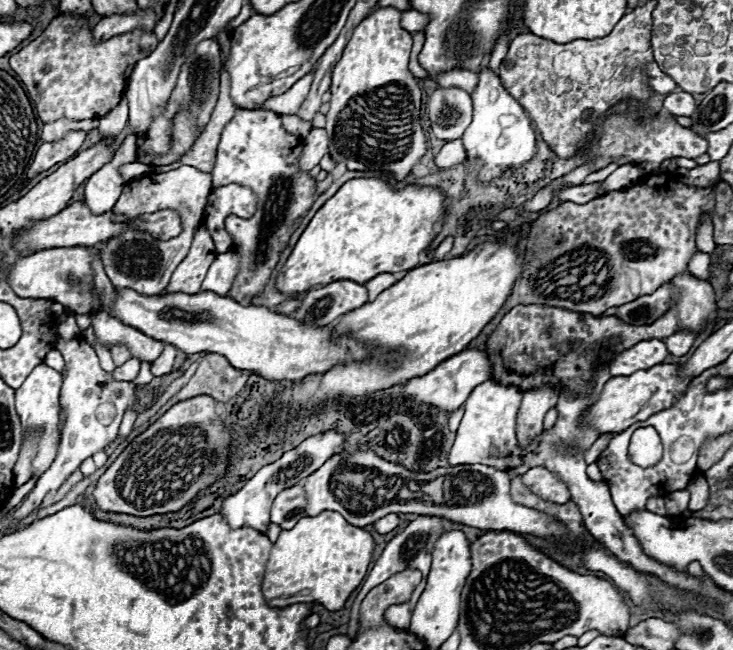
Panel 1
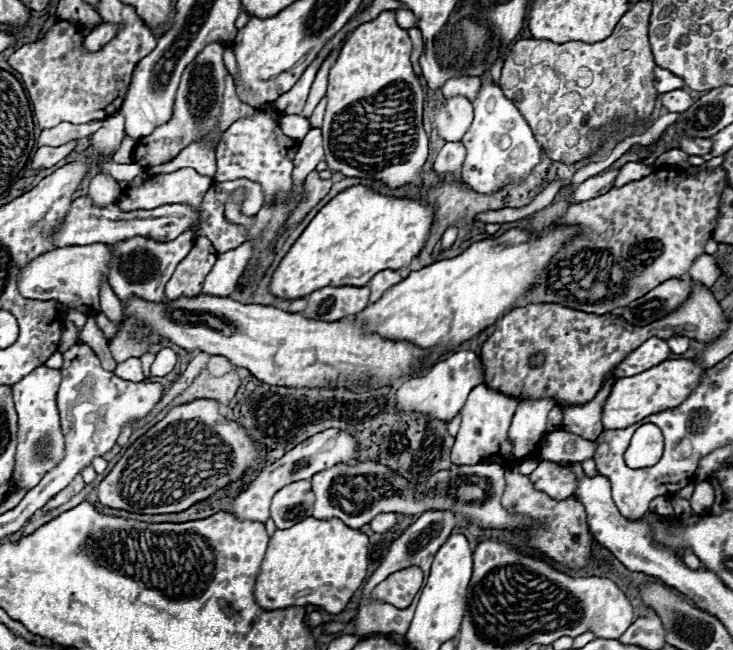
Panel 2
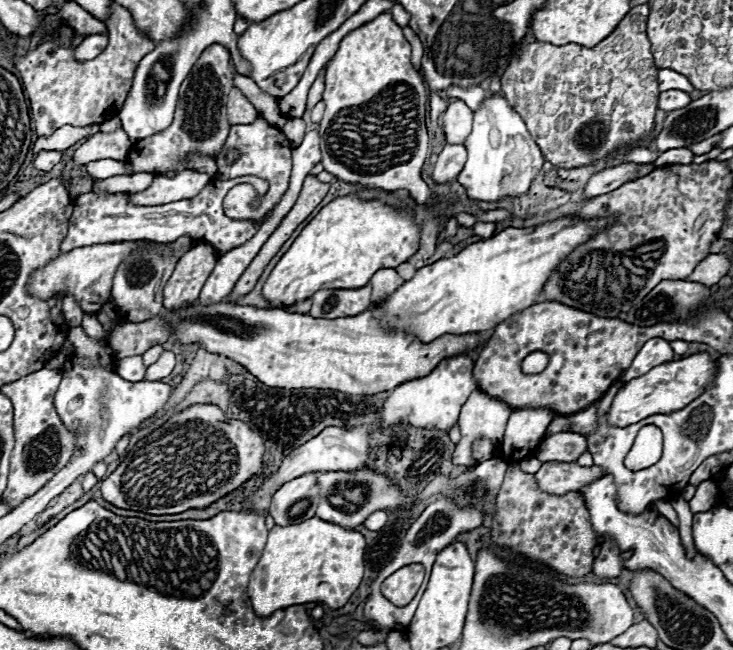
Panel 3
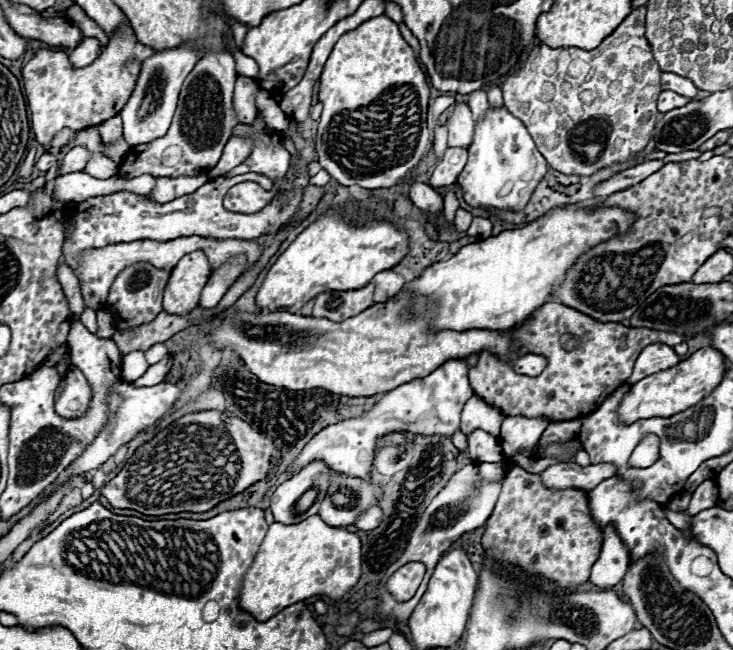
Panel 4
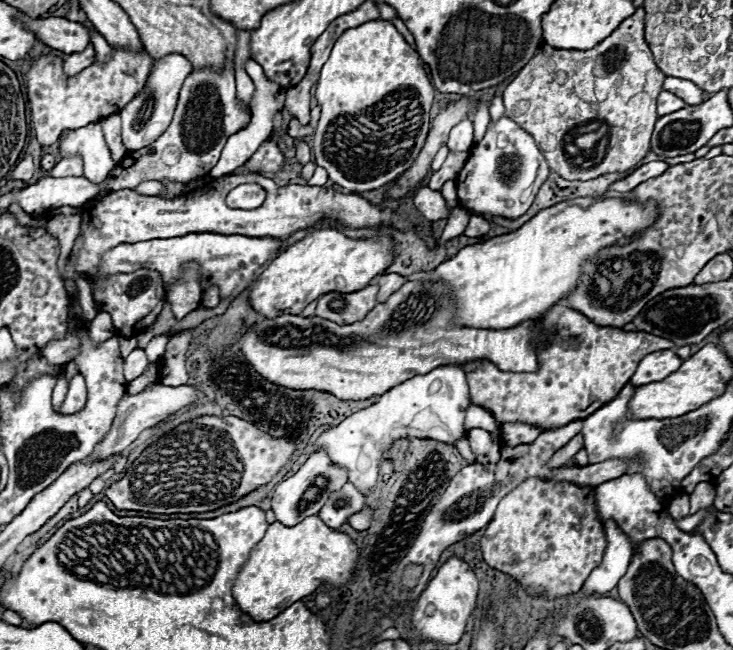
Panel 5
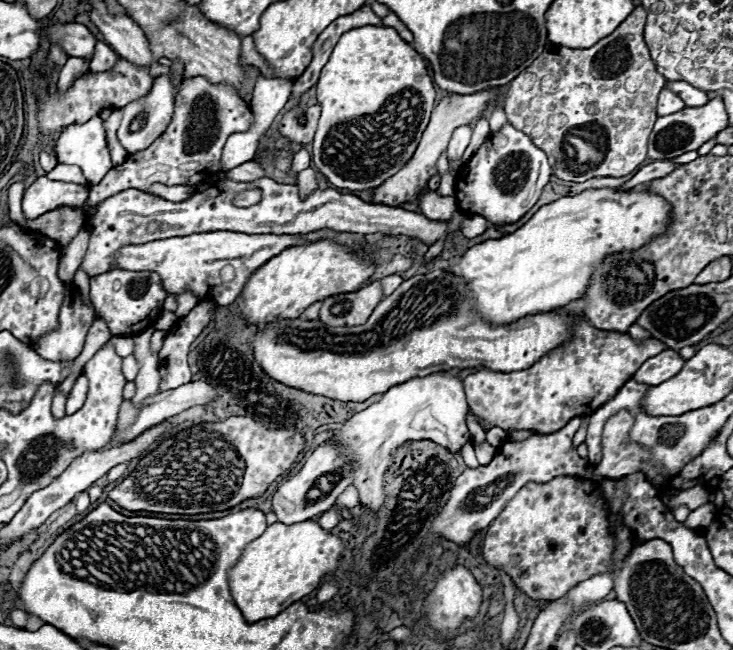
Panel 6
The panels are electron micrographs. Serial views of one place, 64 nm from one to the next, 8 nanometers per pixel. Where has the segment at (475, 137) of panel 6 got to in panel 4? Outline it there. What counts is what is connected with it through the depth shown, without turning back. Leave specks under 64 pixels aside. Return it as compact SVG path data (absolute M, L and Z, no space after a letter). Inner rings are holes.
M474 90L472 94L468 94L466 96L466 104L470 106L472 116L474 116L476 122L480 122L488 112L488 100L486 100L486 92L484 90Z

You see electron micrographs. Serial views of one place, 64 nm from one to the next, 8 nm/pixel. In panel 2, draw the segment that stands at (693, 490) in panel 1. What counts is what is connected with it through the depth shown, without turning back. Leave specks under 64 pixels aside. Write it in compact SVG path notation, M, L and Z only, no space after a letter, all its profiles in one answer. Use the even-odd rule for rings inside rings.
M698 482L696 488L694 488L694 494L690 498L690 506L696 514L702 514L706 512L710 506L712 506L712 500L714 500L714 488L710 482Z

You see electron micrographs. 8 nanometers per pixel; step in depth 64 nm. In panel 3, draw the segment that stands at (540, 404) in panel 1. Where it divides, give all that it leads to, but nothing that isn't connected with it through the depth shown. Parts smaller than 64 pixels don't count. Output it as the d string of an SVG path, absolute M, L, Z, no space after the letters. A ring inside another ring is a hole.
M546 408L512 412L502 438L502 454L514 462L530 456L544 438L550 420L552 416Z

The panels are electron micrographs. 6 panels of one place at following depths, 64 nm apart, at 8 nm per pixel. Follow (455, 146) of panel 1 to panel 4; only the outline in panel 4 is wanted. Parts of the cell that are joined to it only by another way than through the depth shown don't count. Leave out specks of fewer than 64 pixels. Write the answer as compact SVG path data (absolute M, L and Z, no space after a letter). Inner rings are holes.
M448 148L442 162L434 168L434 174L430 178L430 186L440 188L440 186L454 184L466 164L466 158L468 158L466 148Z

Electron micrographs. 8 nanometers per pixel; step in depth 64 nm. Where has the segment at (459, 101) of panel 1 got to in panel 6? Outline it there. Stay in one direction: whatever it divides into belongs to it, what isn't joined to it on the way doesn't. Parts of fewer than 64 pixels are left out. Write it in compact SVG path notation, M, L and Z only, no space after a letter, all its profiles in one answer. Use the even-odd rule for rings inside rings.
M460 126L454 130L454 136L448 144L448 160L462 162L462 154L470 142L470 134L472 134L472 130L468 126Z

